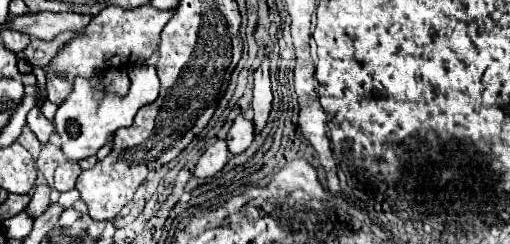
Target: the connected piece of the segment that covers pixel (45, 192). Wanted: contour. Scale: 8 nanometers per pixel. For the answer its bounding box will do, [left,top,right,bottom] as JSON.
[26,184,50,218]

